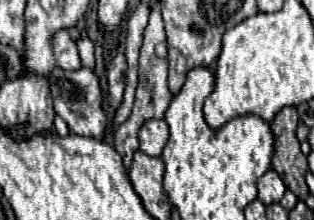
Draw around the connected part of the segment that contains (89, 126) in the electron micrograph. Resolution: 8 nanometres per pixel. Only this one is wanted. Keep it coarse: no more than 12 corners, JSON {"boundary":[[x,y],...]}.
{"boundary":[[54,68],[54,110],[70,132],[106,138],[108,116],[92,70]]}

